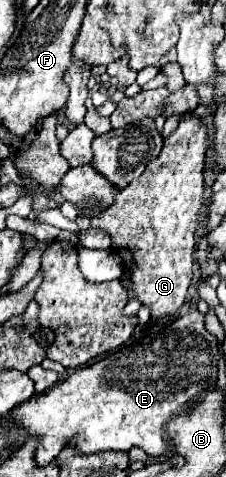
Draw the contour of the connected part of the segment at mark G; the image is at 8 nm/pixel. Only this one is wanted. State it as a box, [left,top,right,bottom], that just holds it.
[91,117,207,319]

